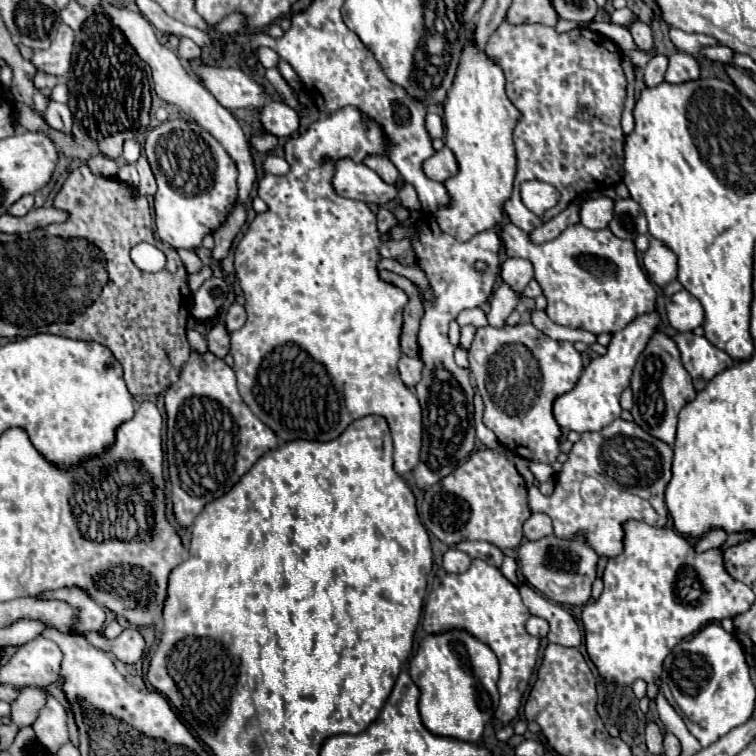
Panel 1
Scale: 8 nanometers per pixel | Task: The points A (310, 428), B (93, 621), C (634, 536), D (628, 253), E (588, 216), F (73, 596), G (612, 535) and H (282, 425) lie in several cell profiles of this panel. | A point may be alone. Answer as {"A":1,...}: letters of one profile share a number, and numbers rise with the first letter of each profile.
{"A":1,"B":2,"C":3,"D":4,"E":5,"F":2,"G":6,"H":1}

